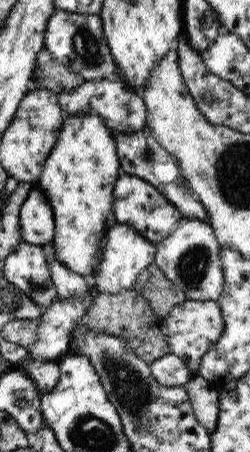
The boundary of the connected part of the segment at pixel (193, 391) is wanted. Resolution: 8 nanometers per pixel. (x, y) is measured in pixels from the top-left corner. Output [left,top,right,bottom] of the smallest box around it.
[185,375,219,433]

